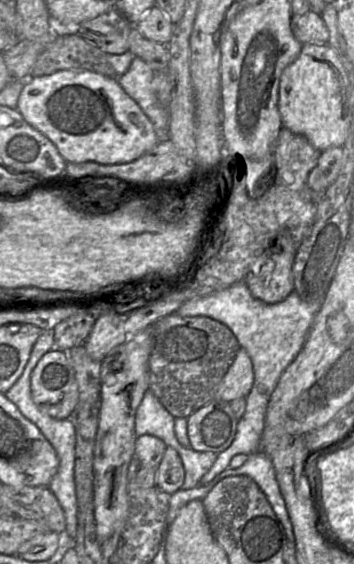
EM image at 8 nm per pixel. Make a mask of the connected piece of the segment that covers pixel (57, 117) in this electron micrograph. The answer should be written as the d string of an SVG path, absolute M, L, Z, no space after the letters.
M61 70L28 78L16 109L29 125L52 141L66 163L129 163L158 143L150 119L119 85L118 78L88 70Z

